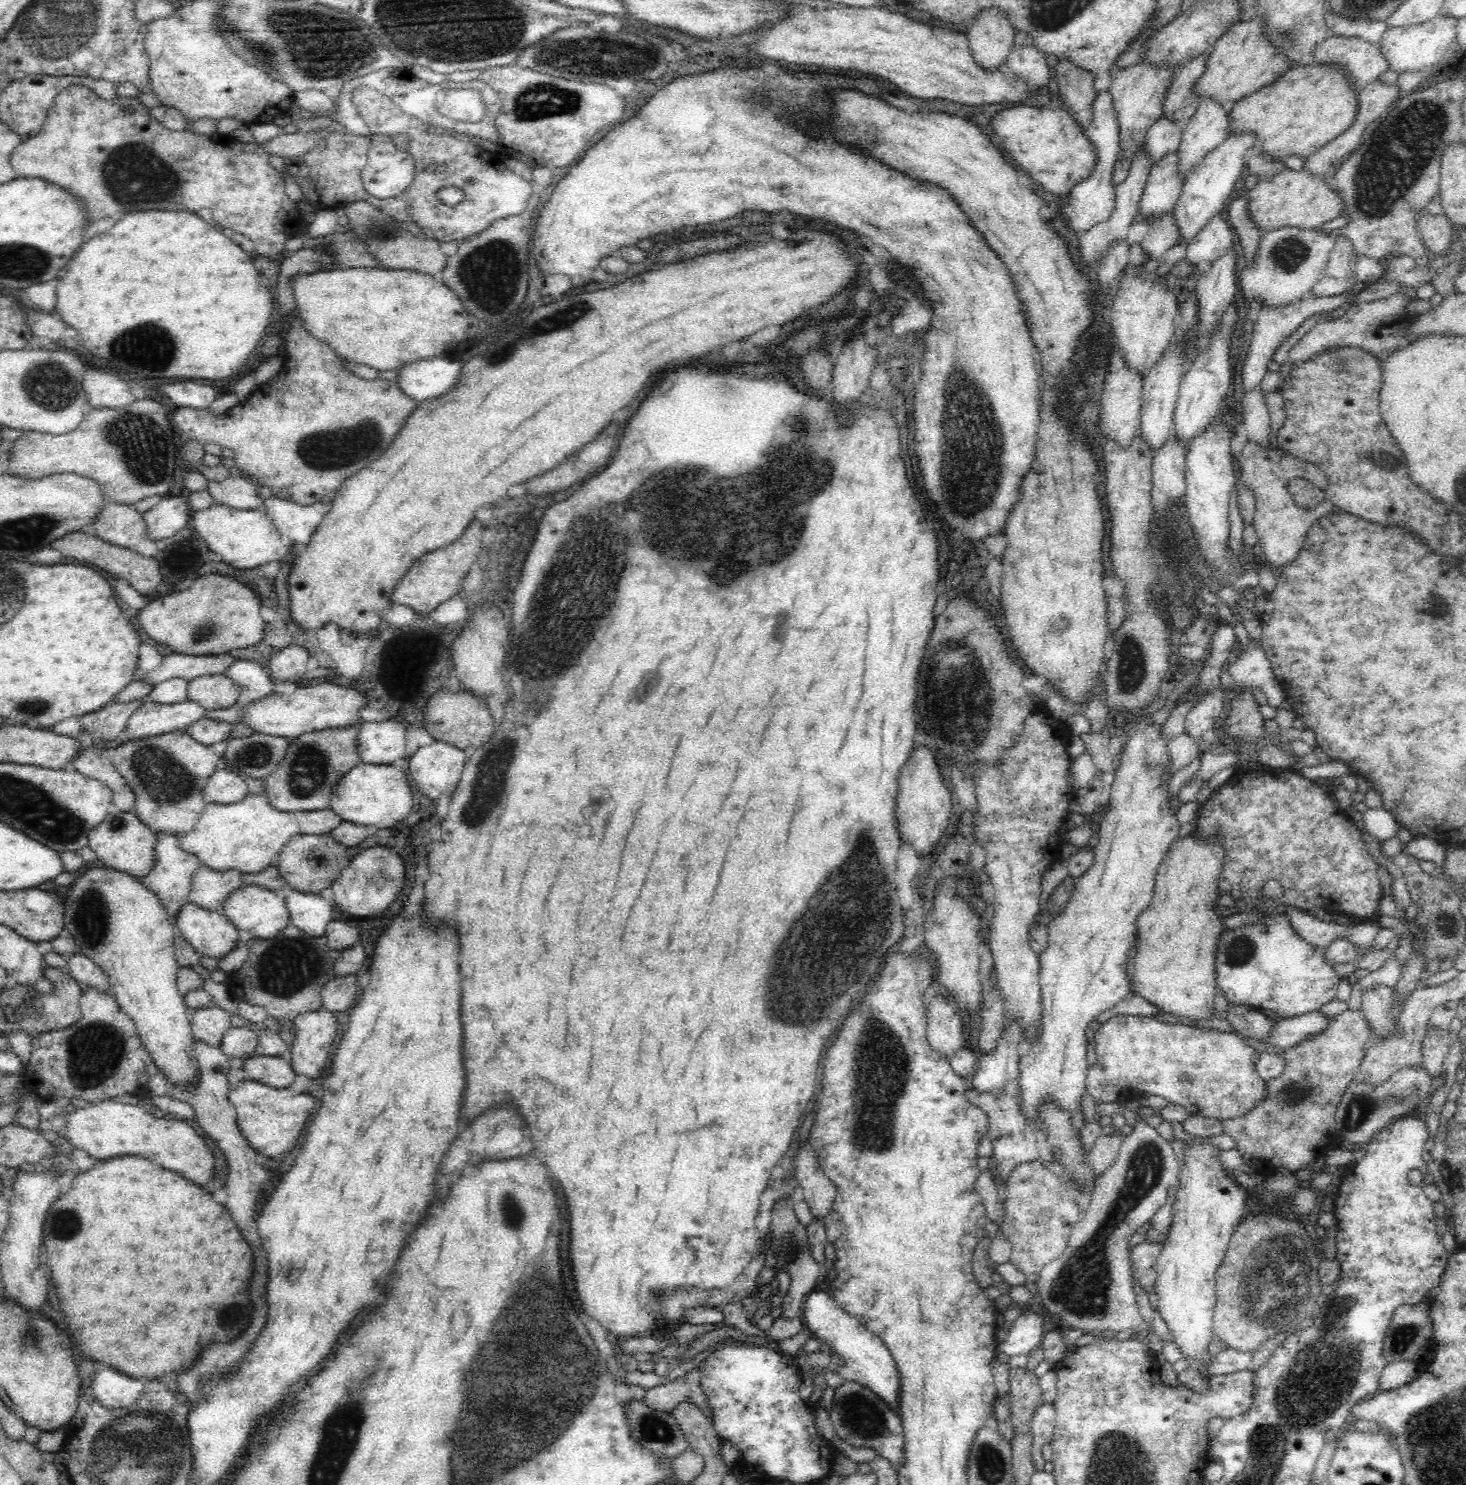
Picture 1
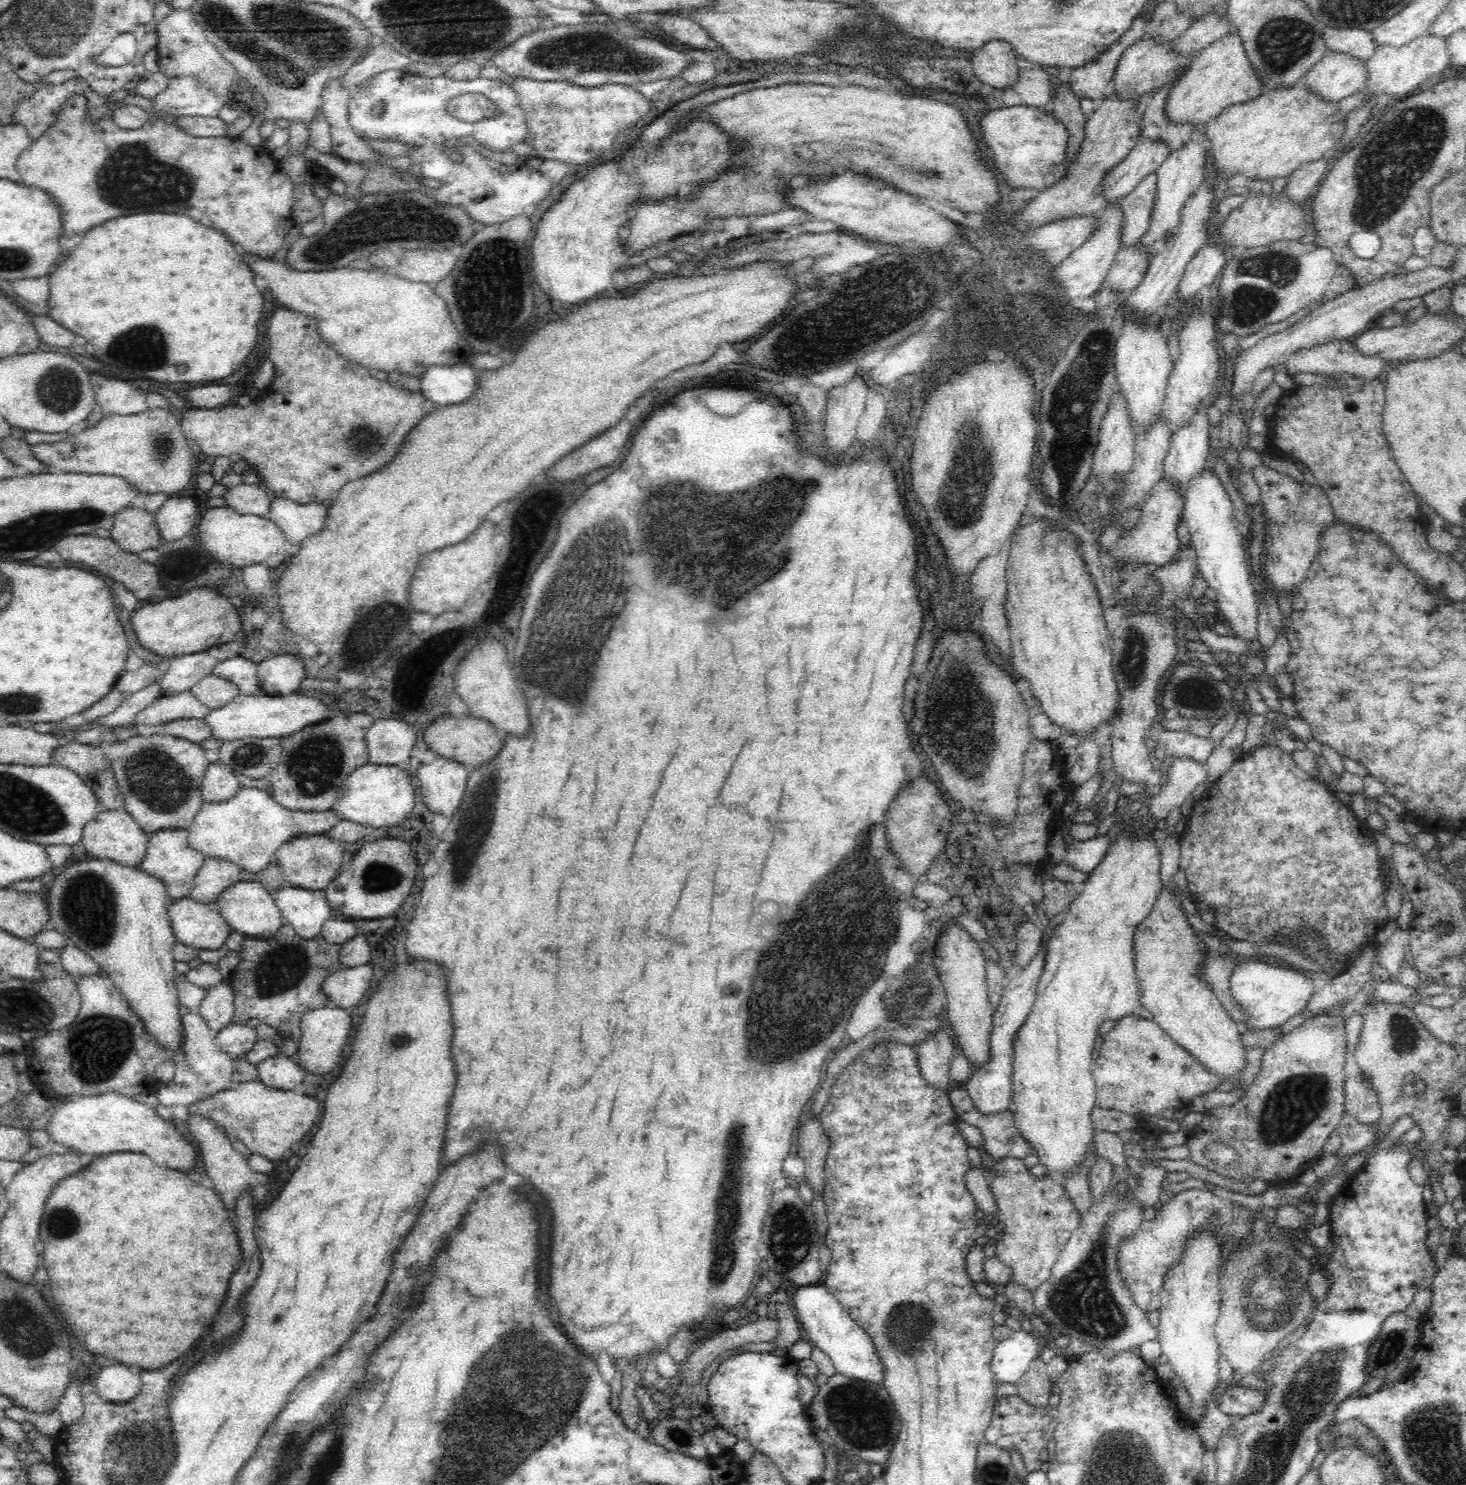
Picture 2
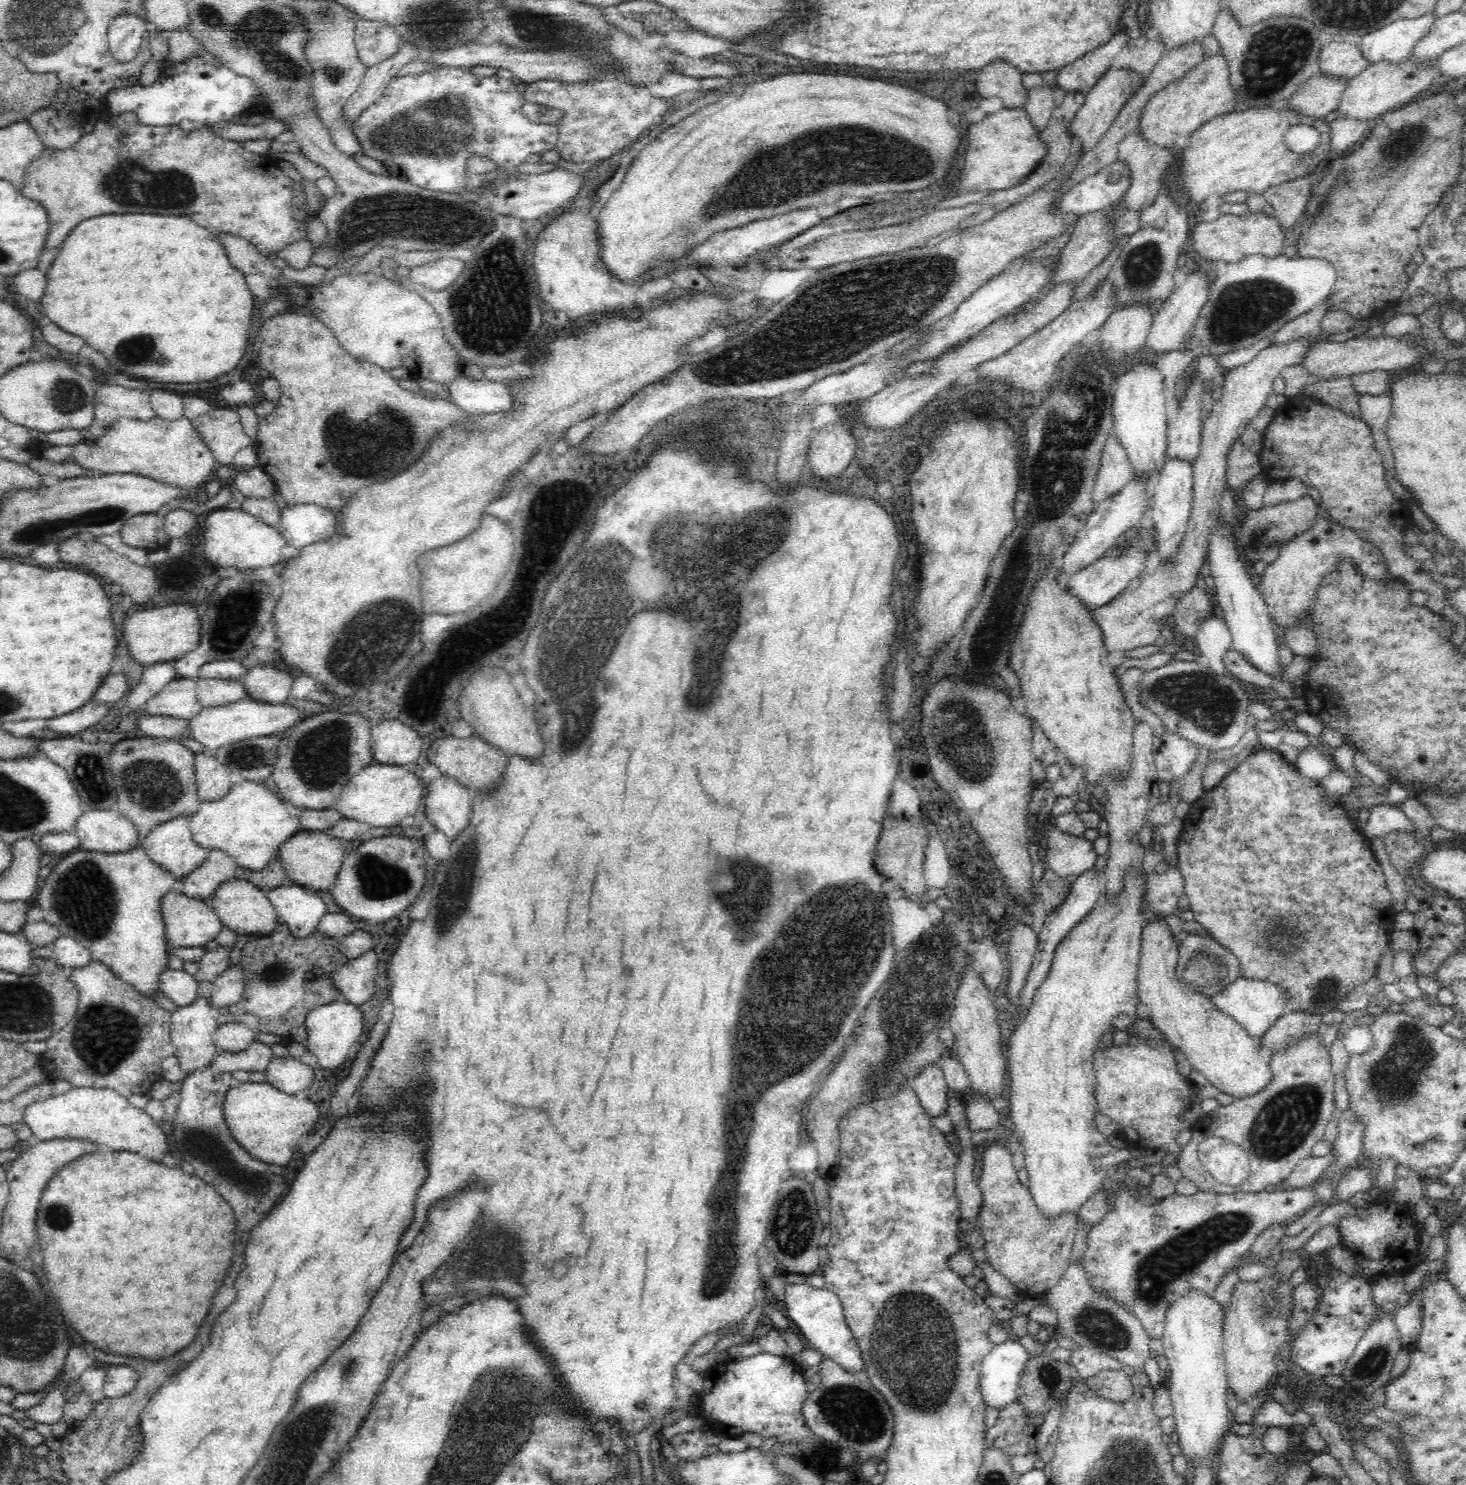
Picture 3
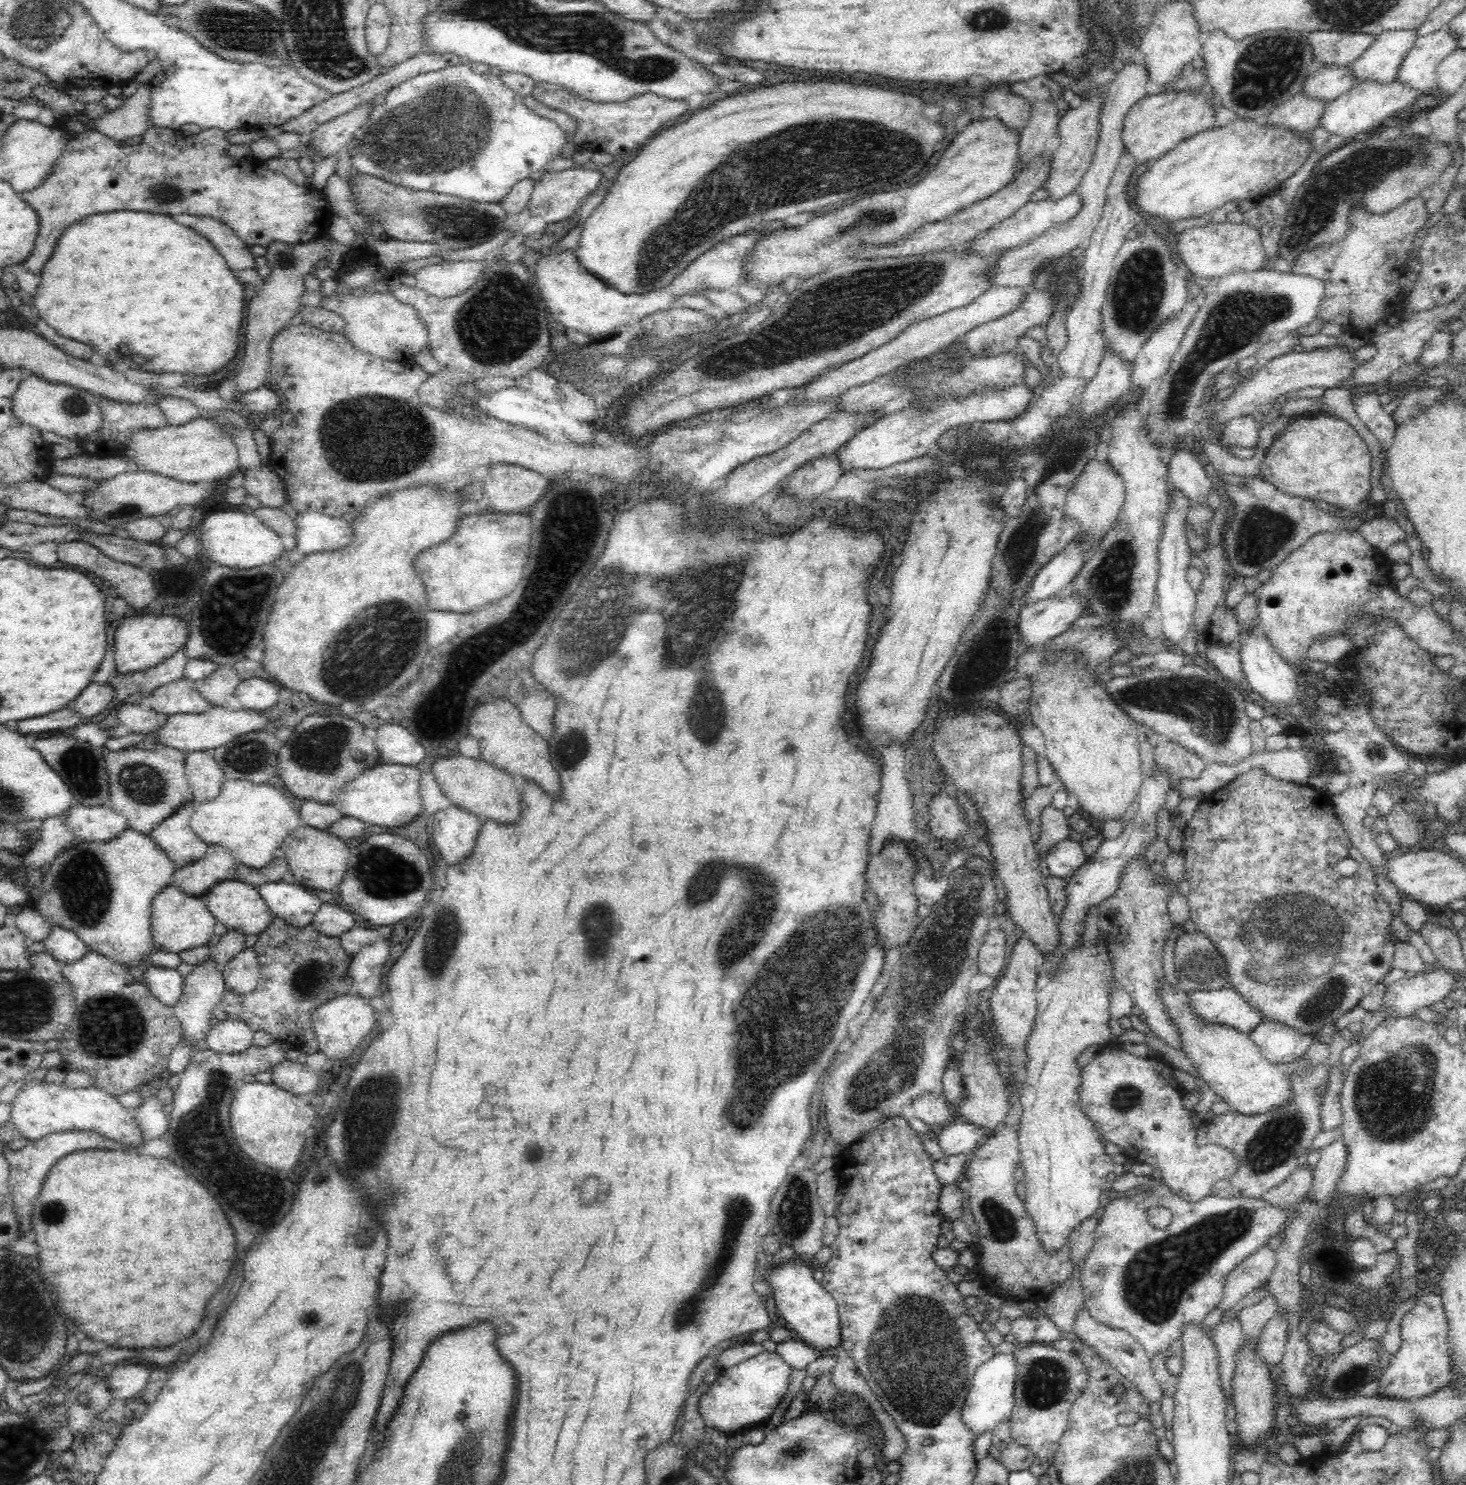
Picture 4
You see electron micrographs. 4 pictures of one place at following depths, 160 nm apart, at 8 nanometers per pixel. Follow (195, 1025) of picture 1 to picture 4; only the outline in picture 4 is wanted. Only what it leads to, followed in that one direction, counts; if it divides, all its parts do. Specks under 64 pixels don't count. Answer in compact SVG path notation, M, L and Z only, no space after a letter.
M253 946L236 953L222 968L227 993L240 995L256 990L260 967L259 954Z

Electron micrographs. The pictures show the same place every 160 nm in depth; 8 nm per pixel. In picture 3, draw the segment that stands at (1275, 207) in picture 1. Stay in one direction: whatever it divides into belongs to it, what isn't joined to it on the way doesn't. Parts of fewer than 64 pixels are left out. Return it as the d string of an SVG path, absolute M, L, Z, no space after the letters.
M1250 213L1244 216L1221 214L1214 222L1198 223L1190 231L1189 241L1201 260L1208 263L1224 262L1234 264L1244 257L1260 254L1262 257L1274 258L1284 252L1285 232L1281 230L1278 220L1264 213Z

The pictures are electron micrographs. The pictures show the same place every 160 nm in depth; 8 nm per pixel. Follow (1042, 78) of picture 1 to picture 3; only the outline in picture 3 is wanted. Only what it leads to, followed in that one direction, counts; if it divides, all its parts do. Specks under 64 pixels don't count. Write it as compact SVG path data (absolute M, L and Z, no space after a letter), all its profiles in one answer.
M1046 84L1042 88L1032 88L1028 92L1024 110L1030 123L1035 127L1036 133L1040 134L1046 130L1056 107L1053 90Z

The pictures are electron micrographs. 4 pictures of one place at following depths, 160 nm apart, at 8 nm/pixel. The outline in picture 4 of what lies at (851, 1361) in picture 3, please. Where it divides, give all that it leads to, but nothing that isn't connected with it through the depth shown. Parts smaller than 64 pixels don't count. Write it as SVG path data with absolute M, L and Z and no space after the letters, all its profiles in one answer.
M788 1258L786 1262L770 1262L770 1267L764 1273L770 1293L776 1304L776 1312L780 1314L782 1325L794 1330L802 1341L823 1352L830 1346L841 1344L840 1315L834 1297L824 1290L820 1282L814 1279L812 1268L806 1261Z

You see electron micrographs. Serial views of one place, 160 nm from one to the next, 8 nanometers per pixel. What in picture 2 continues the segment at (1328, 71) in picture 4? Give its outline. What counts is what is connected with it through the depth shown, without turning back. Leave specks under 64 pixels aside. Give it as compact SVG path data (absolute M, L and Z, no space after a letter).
M1328 27L1322 31L1328 53L1342 53L1362 61L1367 61L1375 53L1376 43L1371 31Z

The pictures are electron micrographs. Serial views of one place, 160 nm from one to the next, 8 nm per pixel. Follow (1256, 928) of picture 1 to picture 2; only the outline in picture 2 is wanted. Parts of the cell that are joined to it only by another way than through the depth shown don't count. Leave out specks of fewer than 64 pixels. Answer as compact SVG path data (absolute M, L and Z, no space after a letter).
M1244 957L1234 969L1229 980L1232 998L1240 1004L1242 1010L1247 1013L1246 1026L1240 1025L1240 1032L1248 1032L1258 1029L1273 1029L1280 1027L1286 1020L1300 1013L1306 1006L1310 996L1319 987L1319 983L1304 974L1300 970L1291 968L1289 964L1280 962L1274 965L1272 962L1262 962L1255 957Z

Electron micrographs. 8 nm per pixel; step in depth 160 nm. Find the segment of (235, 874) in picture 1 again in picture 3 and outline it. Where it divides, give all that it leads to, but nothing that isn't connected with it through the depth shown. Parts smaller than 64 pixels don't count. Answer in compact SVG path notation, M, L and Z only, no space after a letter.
M210 849L206 860L196 870L178 878L178 891L195 899L209 900L223 882L236 878L239 866L222 850Z

